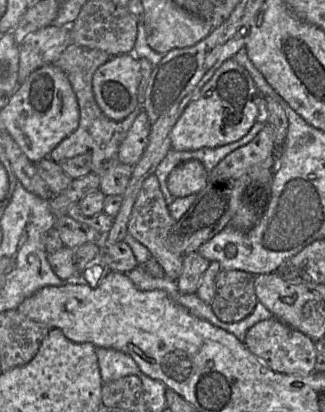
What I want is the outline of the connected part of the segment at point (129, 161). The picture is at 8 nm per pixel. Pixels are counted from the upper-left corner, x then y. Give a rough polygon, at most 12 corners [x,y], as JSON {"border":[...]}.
{"border":[[141,111],[119,146],[118,160],[134,167],[148,145],[150,124]]}

